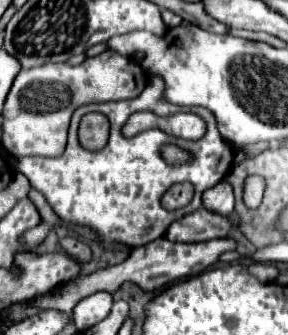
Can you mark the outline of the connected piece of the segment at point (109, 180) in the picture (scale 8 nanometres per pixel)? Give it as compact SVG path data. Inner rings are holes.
M153 76L149 86L143 90L139 98L81 106L73 114L71 128L69 128L69 142L65 152L59 158L27 156L27 158L19 158L17 162L17 170L29 178L33 188L43 192L53 212L61 216L61 220L67 224L89 226L91 230L95 230L97 244L105 250L111 250L111 244L137 248L161 238L167 232L171 222L199 210L201 194L205 192L205 188L215 186L221 178L225 178L225 174L233 166L233 150L219 136L213 114L205 108L181 108L181 106L167 104L161 98L161 94L163 94L163 80ZM141 108L159 108L159 116L171 116L177 112L193 112L205 120L207 132L199 140L179 140L177 136L171 136L159 128L145 130L133 138L121 136L121 126L127 122L127 118L133 112L139 112ZM89 112L101 112L111 122L109 142L105 144L103 150L97 150L97 152L81 148L77 140L79 120ZM167 142L179 144L181 148L189 148L195 154L195 160L185 166L167 166L167 162L159 156L159 148ZM177 182L191 182L195 186L195 198L189 206L175 212L167 212L161 206L161 196L165 194L165 190L169 190L169 186Z

